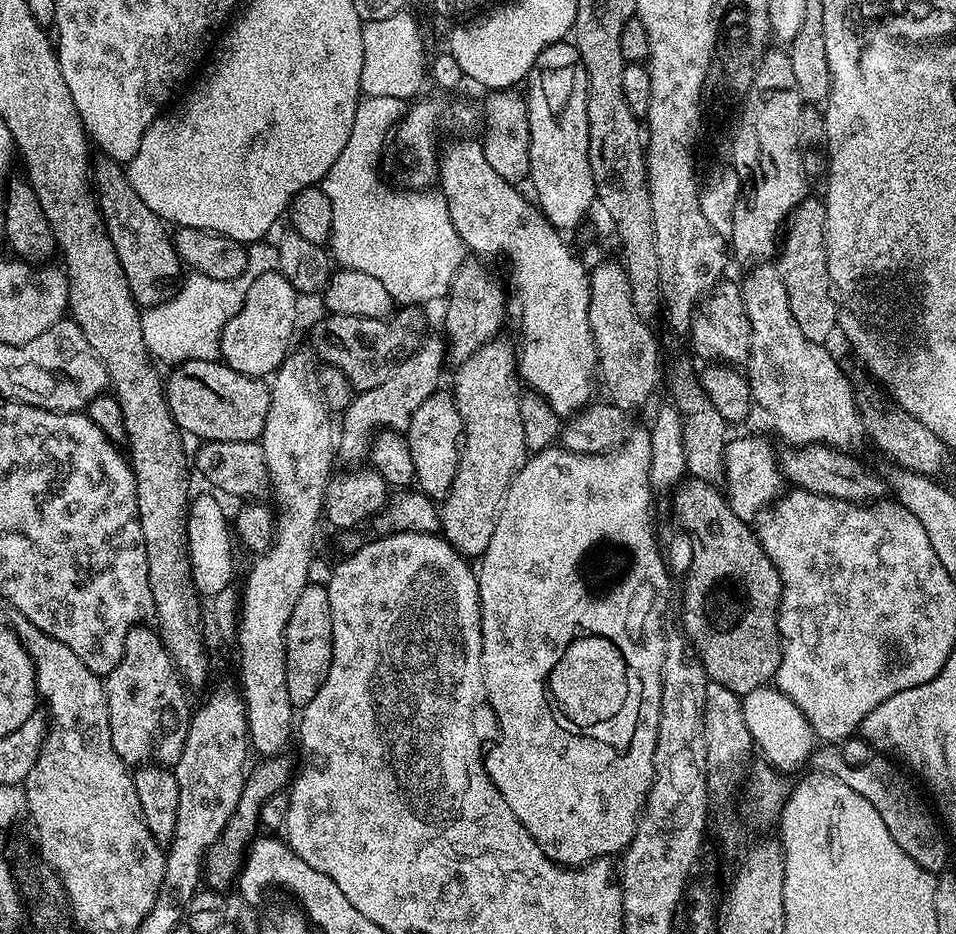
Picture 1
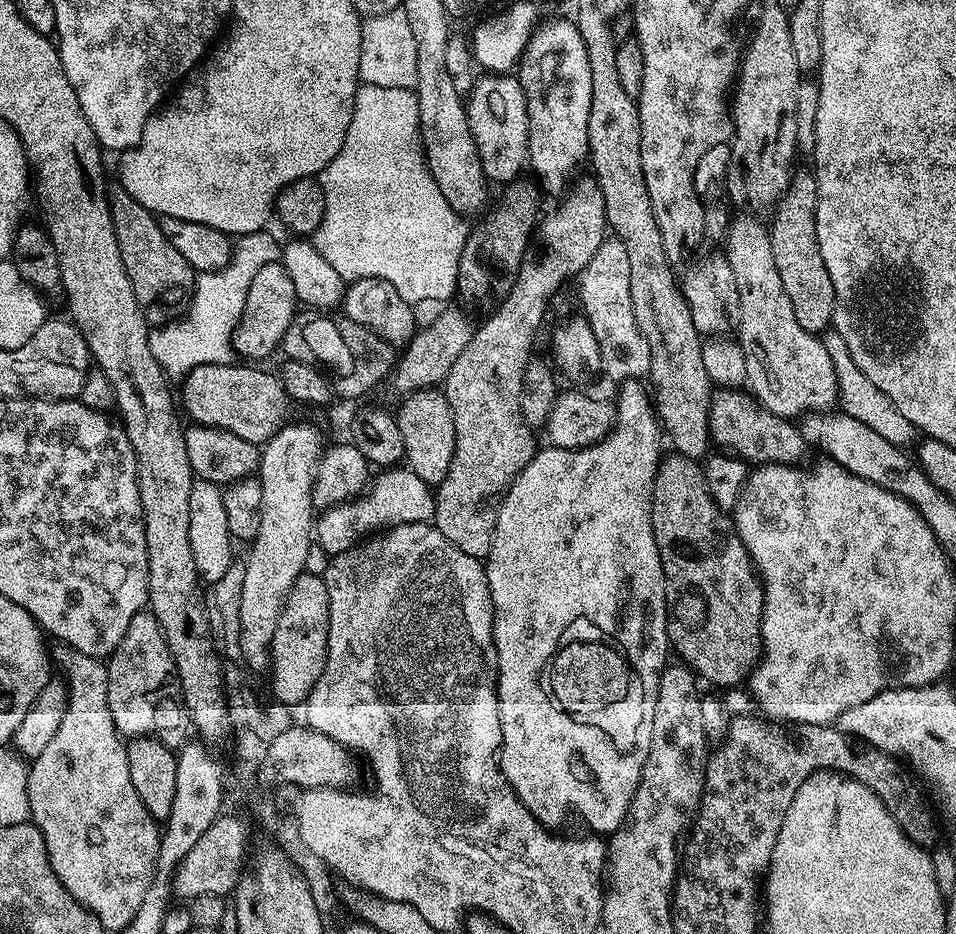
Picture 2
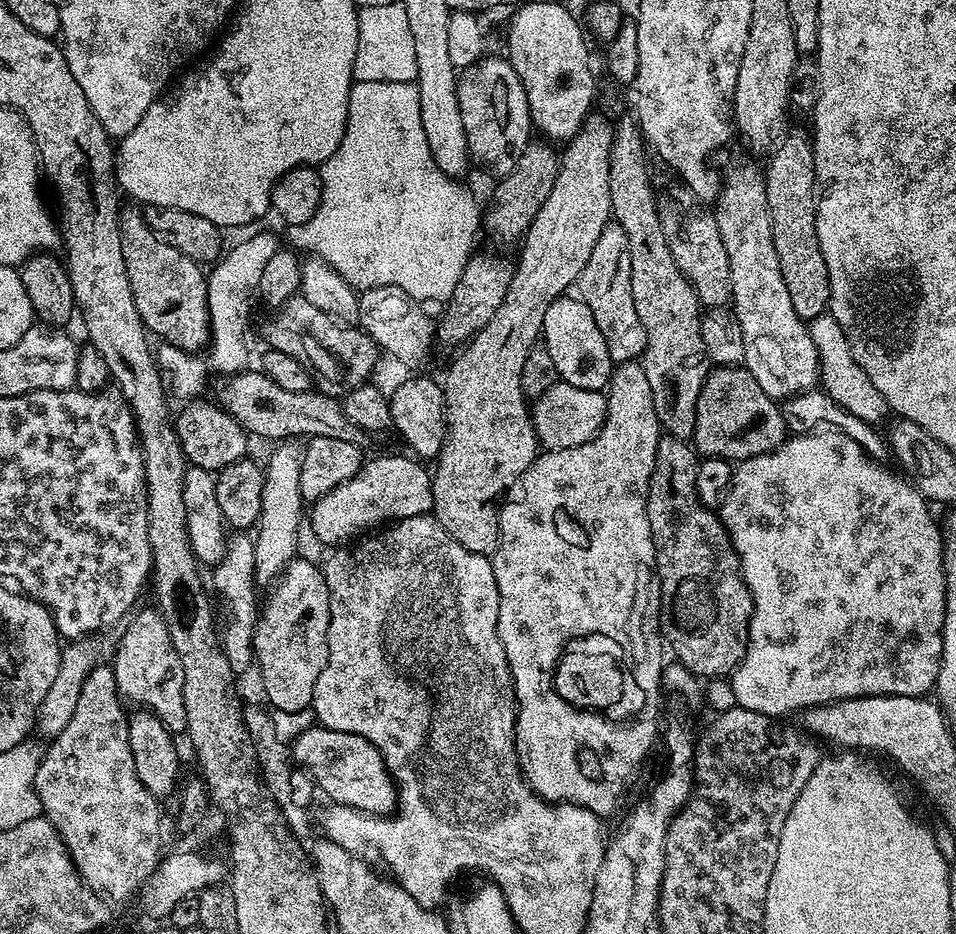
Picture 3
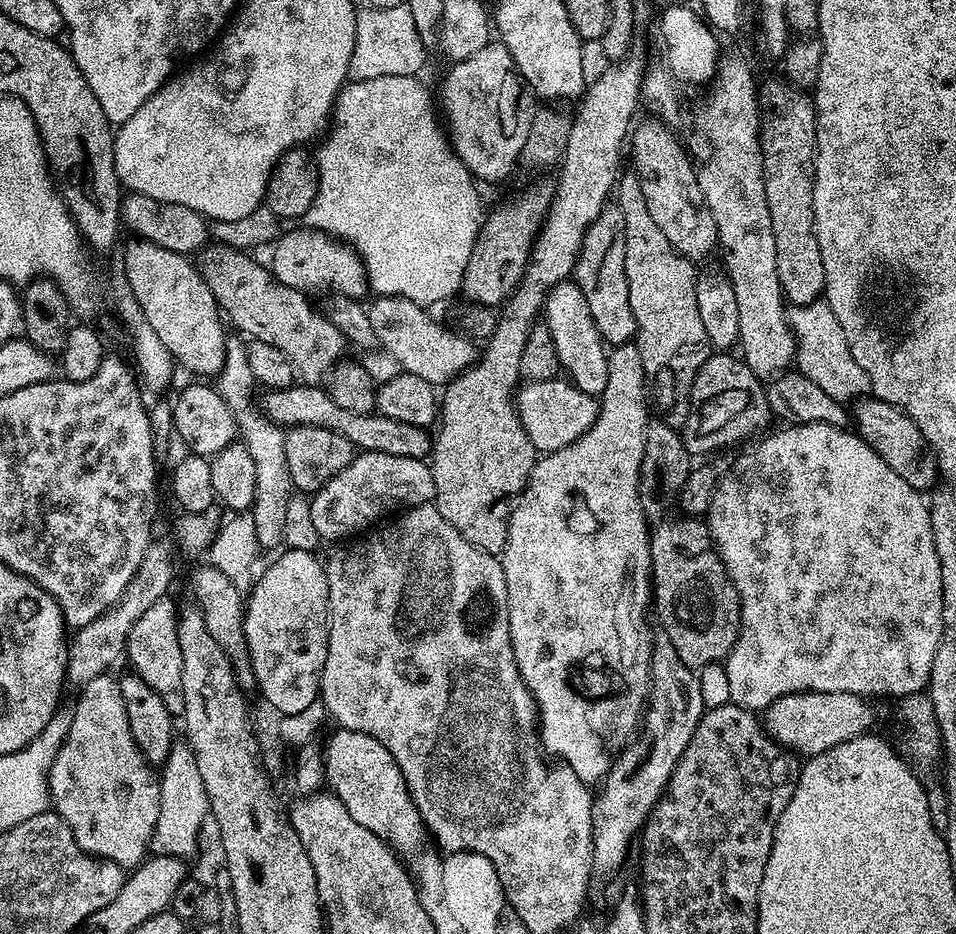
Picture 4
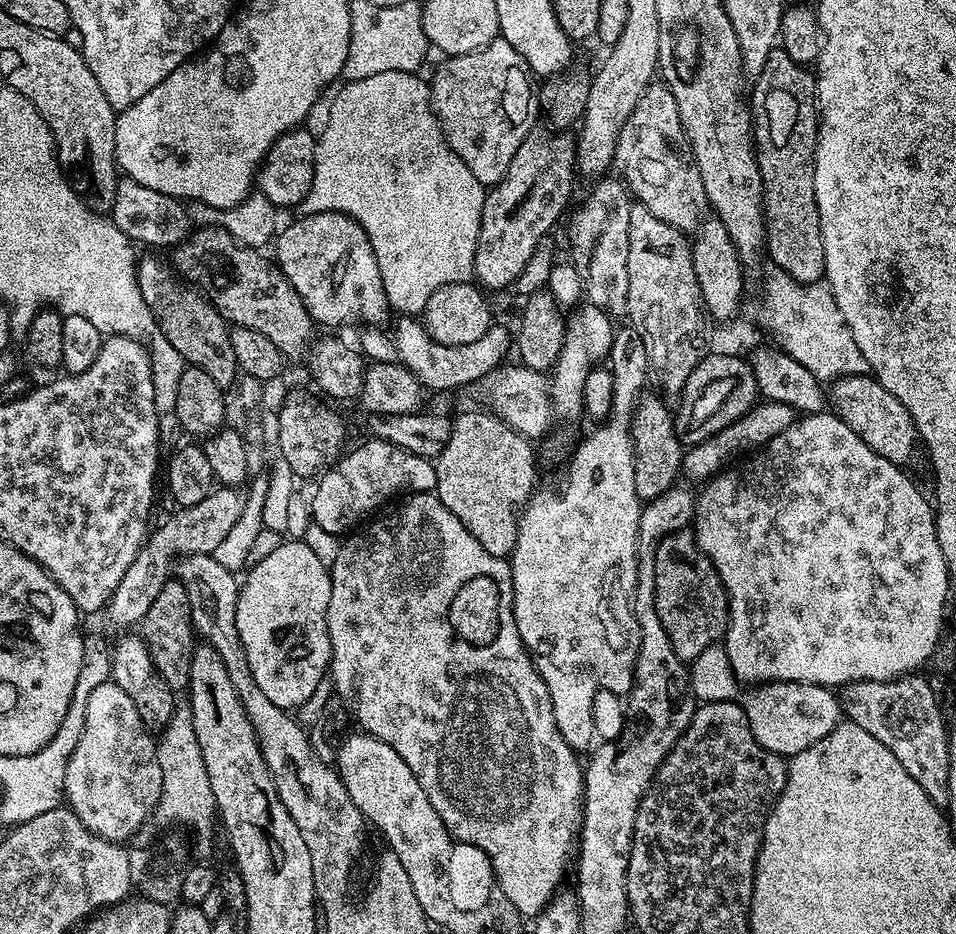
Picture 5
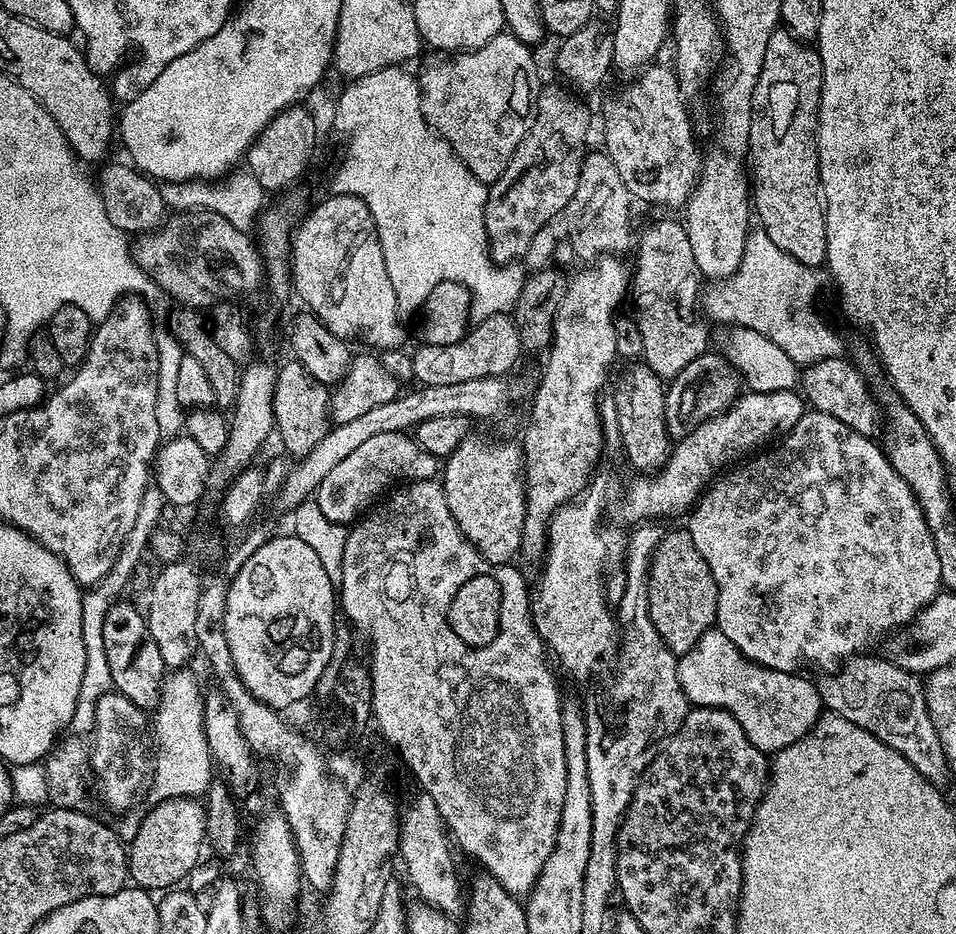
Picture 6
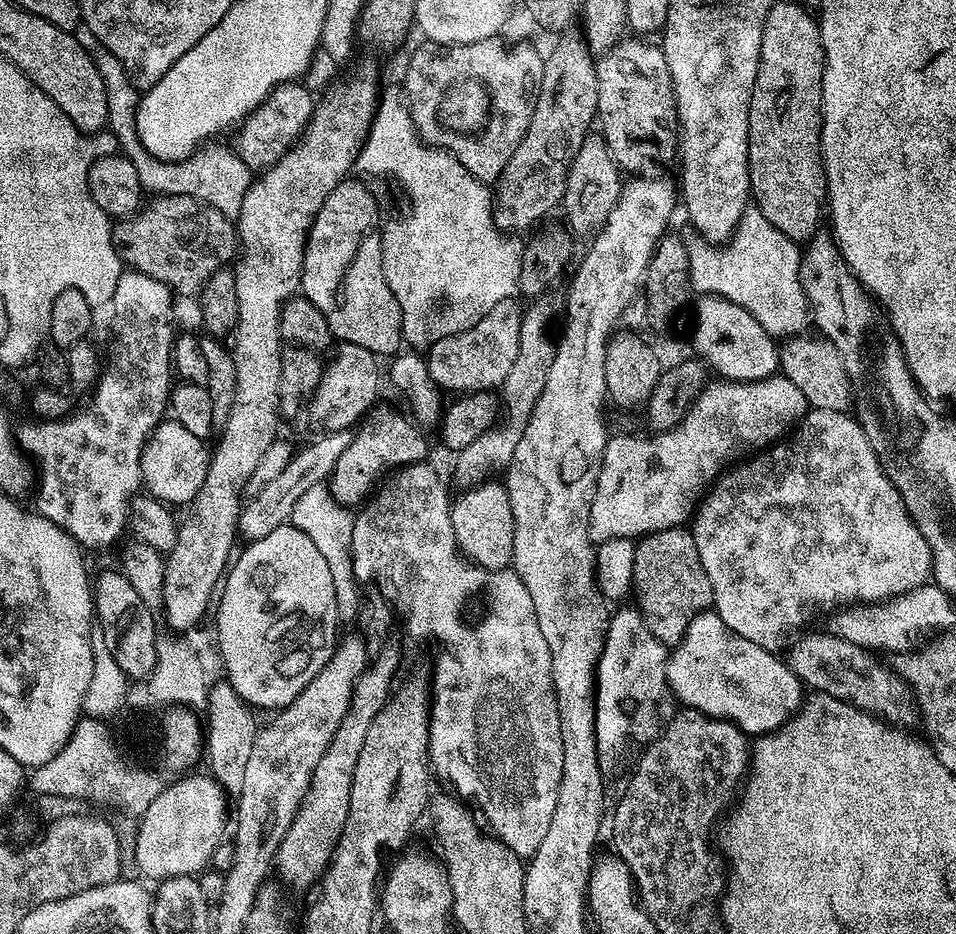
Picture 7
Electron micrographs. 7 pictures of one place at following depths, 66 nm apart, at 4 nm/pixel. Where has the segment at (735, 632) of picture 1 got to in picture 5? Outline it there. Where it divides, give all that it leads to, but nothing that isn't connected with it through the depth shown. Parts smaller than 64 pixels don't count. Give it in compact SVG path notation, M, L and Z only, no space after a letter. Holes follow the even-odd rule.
M641 395L636 401L636 409L632 415L632 453L634 454L634 486L641 501L647 502L660 496L666 490L670 490L672 485L681 479L684 467L685 445L680 443L676 433L676 421L671 407L667 408L665 401L659 395ZM695 531L672 532L658 546L658 554L654 558L654 586L656 609L662 622L662 630L666 630L674 646L674 654L678 654L680 660L685 662L696 660L698 654L723 641L724 634L728 630L728 595L718 570L714 570L708 555L698 546Z

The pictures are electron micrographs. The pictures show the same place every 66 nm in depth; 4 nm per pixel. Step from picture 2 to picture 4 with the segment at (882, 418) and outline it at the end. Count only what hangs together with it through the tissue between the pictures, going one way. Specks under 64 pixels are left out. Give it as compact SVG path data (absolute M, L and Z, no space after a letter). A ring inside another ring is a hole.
M821 298L809 304L798 304L787 309L788 324L796 336L796 359L798 371L814 386L826 390L830 398L841 402L855 402L870 389L870 378L858 362L854 362L854 354L850 354L850 342L846 342L846 334L834 310L830 310L828 301Z

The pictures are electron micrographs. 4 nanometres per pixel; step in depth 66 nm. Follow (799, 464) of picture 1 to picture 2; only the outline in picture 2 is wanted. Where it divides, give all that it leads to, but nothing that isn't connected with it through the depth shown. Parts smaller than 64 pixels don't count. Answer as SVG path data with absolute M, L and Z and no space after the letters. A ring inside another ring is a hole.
M716 390L712 394L712 405L708 415L708 429L713 445L721 444L721 449L735 454L745 462L756 466L766 464L799 465L804 451L810 446L802 438L799 427L789 419L768 412L759 400L744 390Z

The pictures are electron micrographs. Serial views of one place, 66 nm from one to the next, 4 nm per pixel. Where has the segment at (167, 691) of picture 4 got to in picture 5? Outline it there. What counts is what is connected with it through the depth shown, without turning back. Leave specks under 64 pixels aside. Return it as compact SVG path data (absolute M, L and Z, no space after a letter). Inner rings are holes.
M169 579L168 584L162 586L158 598L154 598L154 606L146 610L146 618L142 621L142 635L158 674L168 683L169 688L187 689L188 675L192 665L192 650L196 647L198 640L192 627L188 591L179 580Z

